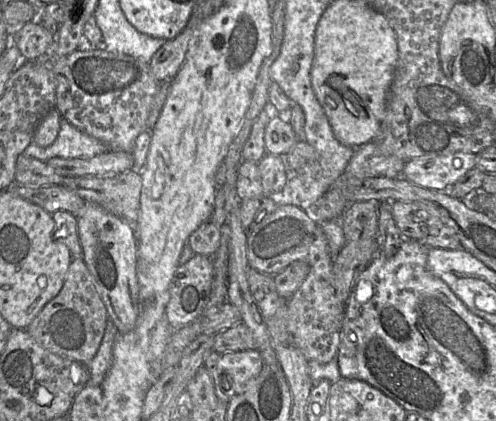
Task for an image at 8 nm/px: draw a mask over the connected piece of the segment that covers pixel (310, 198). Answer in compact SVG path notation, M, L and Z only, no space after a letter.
M328 119L325 121L325 129L317 132L316 136L308 134L307 126L304 126L304 134L305 140L319 153L320 163L319 165L304 167L298 171L288 169L286 185L280 194L280 200L281 203L292 204L306 210L322 198L326 191L342 175L355 152L355 148L344 145L337 140Z

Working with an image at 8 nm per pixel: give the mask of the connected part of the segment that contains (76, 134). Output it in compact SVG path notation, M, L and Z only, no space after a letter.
M62 117L59 134L50 146L41 147L32 141L23 154L47 162L55 157L89 158L106 151L109 151L106 144L80 131Z

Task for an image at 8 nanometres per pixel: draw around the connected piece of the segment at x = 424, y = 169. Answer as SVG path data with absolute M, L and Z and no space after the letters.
M454 152L406 161L403 177L424 188L448 191L464 174L476 167L477 154Z

